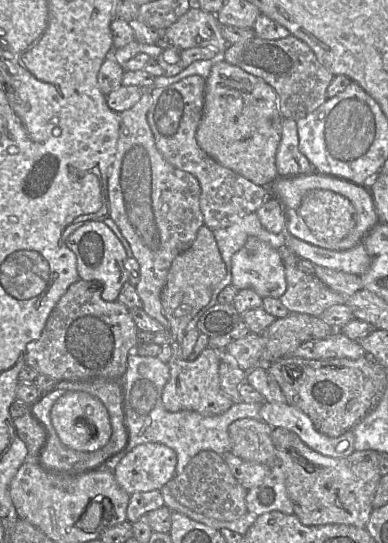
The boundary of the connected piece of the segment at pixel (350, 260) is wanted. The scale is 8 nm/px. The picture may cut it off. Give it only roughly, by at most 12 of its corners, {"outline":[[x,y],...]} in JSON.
{"outline":[[286,235],[285,246],[315,265],[361,276],[371,265],[362,243],[334,251]]}

